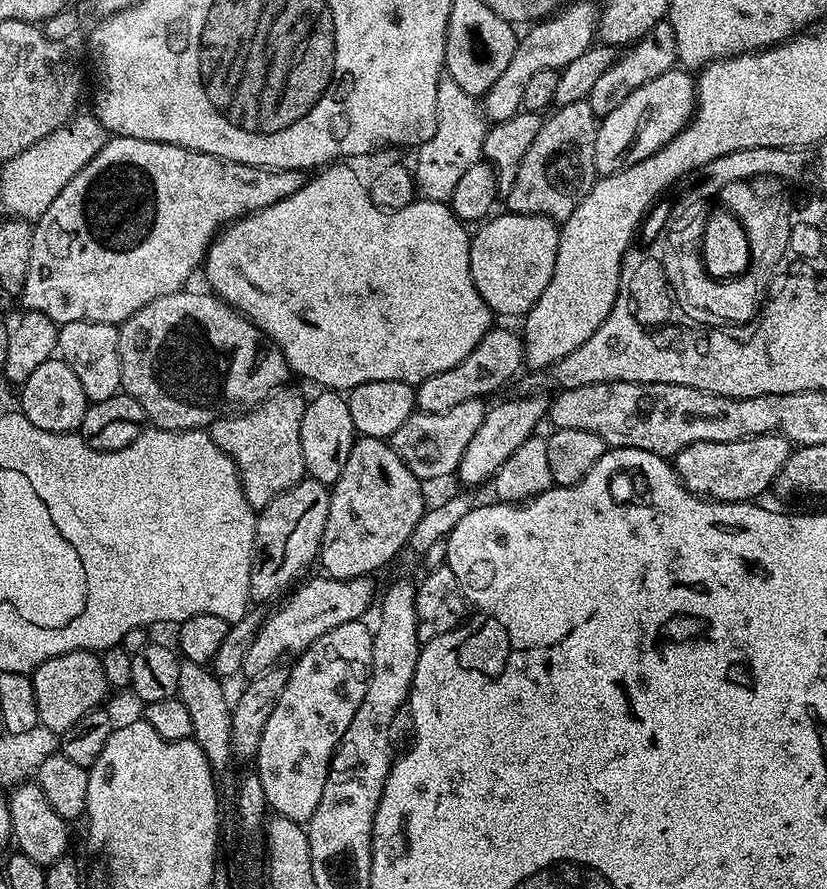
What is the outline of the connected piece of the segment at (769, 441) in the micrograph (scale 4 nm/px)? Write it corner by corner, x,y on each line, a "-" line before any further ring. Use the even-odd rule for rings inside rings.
762,434
734,442
694,442
674,457
674,467
685,488
701,497
717,502
752,502
771,489
776,475
786,466
786,458
794,451
785,436

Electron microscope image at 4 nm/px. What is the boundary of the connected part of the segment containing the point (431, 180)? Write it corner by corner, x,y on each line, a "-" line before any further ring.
446,70
438,78
434,128
434,134
417,149
416,164
412,166
413,180
421,199
446,202
466,170
479,163
488,129
479,101
466,94

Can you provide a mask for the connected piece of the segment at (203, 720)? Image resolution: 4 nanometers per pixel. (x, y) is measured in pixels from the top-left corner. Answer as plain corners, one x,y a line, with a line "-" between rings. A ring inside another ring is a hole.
184,660
178,670
178,690
176,696
190,710
190,719
194,722
192,739
206,754
208,765
217,777
223,778
234,765
232,754
232,704
230,696
224,693
221,677
203,664

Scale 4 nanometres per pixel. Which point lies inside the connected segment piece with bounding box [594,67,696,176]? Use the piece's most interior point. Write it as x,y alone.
651,115

